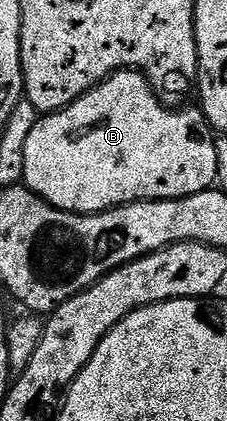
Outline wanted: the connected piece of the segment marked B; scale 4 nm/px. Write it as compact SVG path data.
M126 69L124 71L115 71L104 83L99 83L97 86L93 87L85 95L80 95L80 97L75 100L71 105L67 105L62 111L51 111L45 114L42 114L38 118L37 123L34 125L34 128L31 129L30 136L27 137L26 143L26 152L23 158L23 165L25 166L24 173L24 186L28 187L30 191L34 191L41 199L44 199L45 202L52 205L52 207L58 207L64 211L75 211L79 215L96 215L99 211L109 211L113 207L121 207L125 203L139 203L142 199L182 199L188 195L194 195L203 190L203 183L201 183L201 127L196 123L195 120L189 119L189 115L185 111L177 111L181 109L174 109L172 106L166 105L161 96L157 94L149 85L149 80L141 74L140 71L134 71L132 69Z

